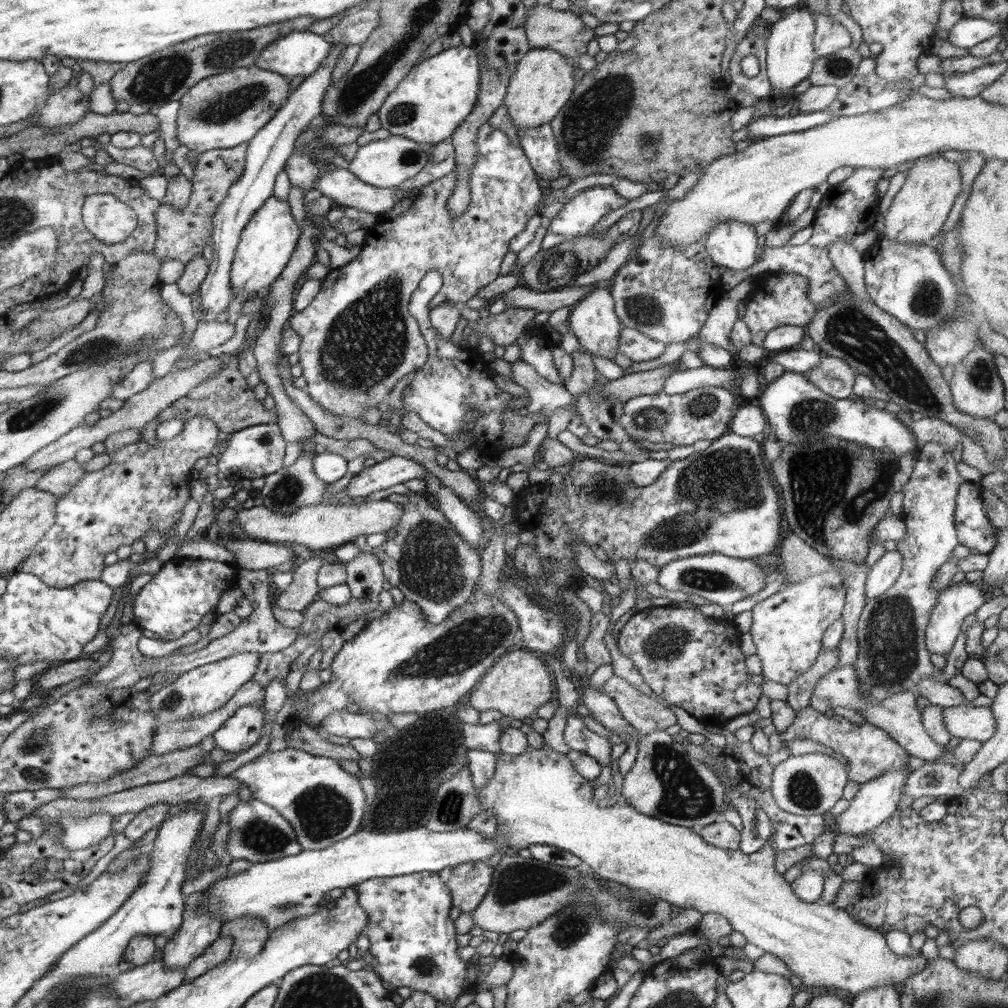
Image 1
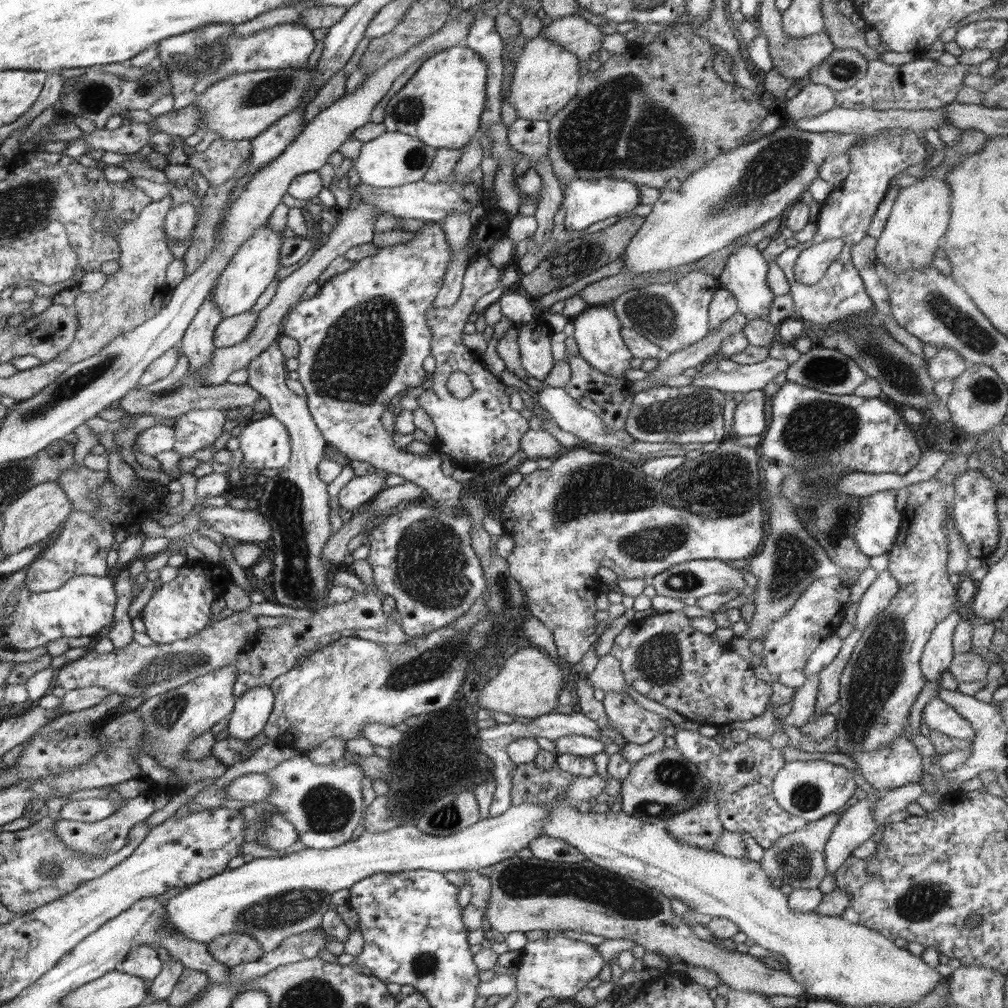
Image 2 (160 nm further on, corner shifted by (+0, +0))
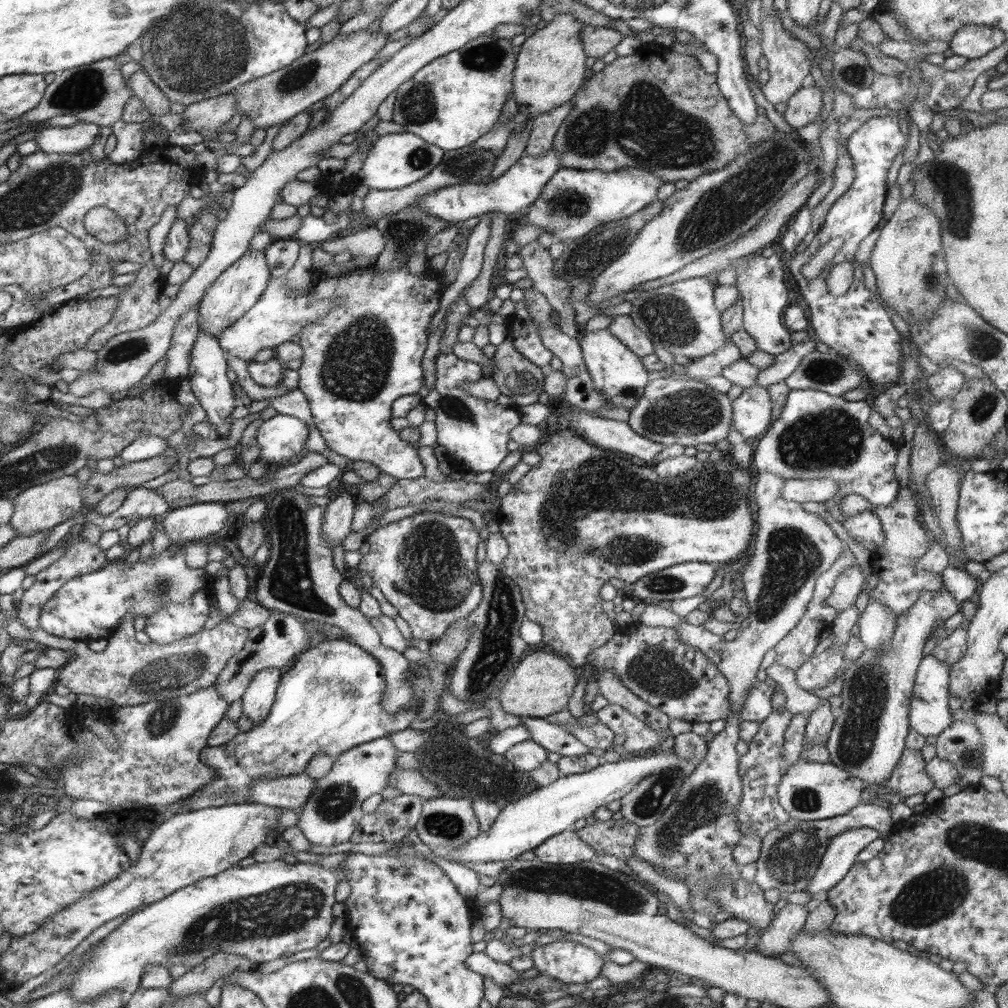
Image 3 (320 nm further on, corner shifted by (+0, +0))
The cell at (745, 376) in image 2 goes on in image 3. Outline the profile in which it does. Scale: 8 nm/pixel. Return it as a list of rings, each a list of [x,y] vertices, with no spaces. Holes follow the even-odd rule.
[[[815,334],[808,335],[808,338],[801,343],[794,343],[786,352],[775,355],[775,364],[770,368],[762,368],[759,371],[757,384],[767,388],[771,384],[782,382],[788,375],[791,375],[801,360],[816,350],[819,338]]]

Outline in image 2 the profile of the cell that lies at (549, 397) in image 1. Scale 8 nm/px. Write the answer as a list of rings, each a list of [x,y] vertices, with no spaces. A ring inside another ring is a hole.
[[[543,386],[536,391],[535,400],[538,401],[545,413],[552,416],[552,420],[566,432],[571,432],[574,436],[578,436],[583,442],[590,442],[591,446],[597,446],[597,449],[612,446],[626,449],[629,444],[635,442],[635,438],[625,429],[618,430],[604,424],[600,418],[596,417],[590,410],[586,410],[580,406],[563,388],[552,388],[551,386]]]

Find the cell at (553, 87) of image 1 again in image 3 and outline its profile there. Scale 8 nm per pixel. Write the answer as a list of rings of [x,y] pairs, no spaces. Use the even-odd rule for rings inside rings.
[[[573,14],[556,15],[521,44],[513,70],[513,97],[520,113],[536,118],[570,101],[581,88],[589,57],[581,39],[583,25]]]

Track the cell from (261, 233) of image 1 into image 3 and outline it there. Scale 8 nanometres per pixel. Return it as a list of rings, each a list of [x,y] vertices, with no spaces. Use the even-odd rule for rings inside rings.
[[[249,250],[244,257],[236,261],[225,271],[216,282],[207,290],[204,297],[197,304],[199,312],[199,327],[201,332],[210,336],[221,336],[230,325],[253,308],[269,284],[272,274],[263,250]]]

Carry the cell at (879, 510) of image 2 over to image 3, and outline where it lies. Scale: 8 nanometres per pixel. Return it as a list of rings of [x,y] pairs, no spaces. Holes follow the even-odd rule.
[[[791,390],[778,420],[769,427],[767,432],[758,438],[751,454],[751,468],[755,473],[770,472],[784,479],[812,480],[818,478],[833,478],[839,489],[837,493],[823,503],[834,520],[838,520],[847,530],[849,536],[864,548],[874,552],[883,542],[884,533],[880,519],[871,510],[859,512],[856,516],[844,516],[839,509],[841,500],[849,494],[859,494],[878,506],[888,506],[901,487],[894,473],[900,442],[884,438],[881,433],[871,427],[868,420],[872,413],[870,399],[848,401],[841,396],[832,396],[819,390]]]

